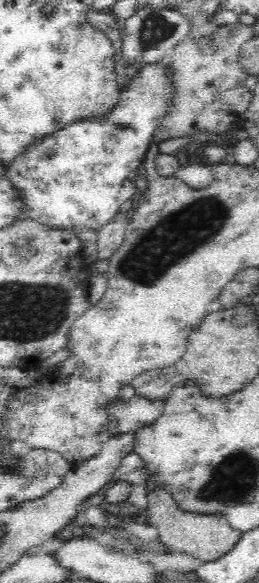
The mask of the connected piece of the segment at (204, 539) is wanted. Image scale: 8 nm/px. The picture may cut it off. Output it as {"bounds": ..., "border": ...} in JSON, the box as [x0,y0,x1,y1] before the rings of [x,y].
{"bounds":[147,488,242,562],"border":[[[157,488],[147,496],[147,512],[152,518],[150,524],[159,529],[159,541],[166,545],[169,552],[183,552],[202,562],[215,561],[215,558],[227,553],[242,535],[239,531],[233,530],[222,515],[188,512],[181,509],[166,489]]]}

